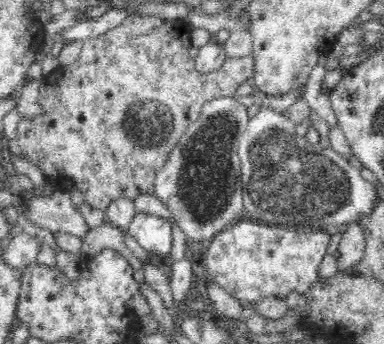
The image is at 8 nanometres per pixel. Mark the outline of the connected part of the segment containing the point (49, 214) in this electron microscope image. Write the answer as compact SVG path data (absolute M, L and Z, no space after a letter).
M54 190L51 196L29 196L29 198L31 199L24 204L27 210L23 214L31 223L50 230L55 235L57 232L66 232L80 238L86 236L89 231L88 227L86 227L84 219L76 212L76 206L74 206L69 192Z

